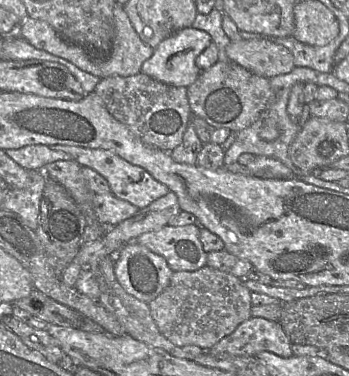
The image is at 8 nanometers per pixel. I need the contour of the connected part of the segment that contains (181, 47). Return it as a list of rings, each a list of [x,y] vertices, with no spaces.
[[[193,27],[179,30],[165,38],[154,48],[153,55],[143,63],[141,73],[165,84],[188,87],[197,80],[200,74],[195,64],[197,56],[211,42],[211,36],[203,30],[194,29]]]

